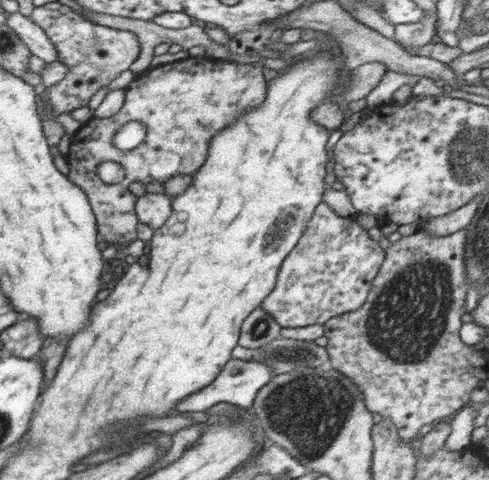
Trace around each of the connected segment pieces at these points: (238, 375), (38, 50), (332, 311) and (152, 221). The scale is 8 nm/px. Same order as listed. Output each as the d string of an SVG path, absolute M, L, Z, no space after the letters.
M236 359L231 360L223 371L220 371L220 376L217 376L214 382L210 383L202 390L196 391L194 394L187 396L183 402L178 404L176 408L180 413L185 412L202 412L207 411L211 406L219 402L227 402L242 407L245 410L251 408L253 400L256 398L258 391L273 377L272 369L266 365L264 361L254 361L251 359Z
M17 11L8 14L6 24L16 32L19 40L26 44L26 48L34 57L40 58L46 64L55 62L58 59L58 52L54 44L48 40L48 36L38 24L35 24L30 17L24 16Z
M322 202L316 207L300 240L288 253L286 260L282 261L275 287L263 300L262 309L268 315L272 315L282 328L324 325L327 320L335 316L356 312L364 306L371 282L376 278L384 259L385 250L380 247L378 241L372 239L366 229L358 225L355 217L336 215L334 209Z
M146 193L142 197L137 197L135 204L135 214L142 224L151 229L158 230L171 215L172 197L159 193Z

